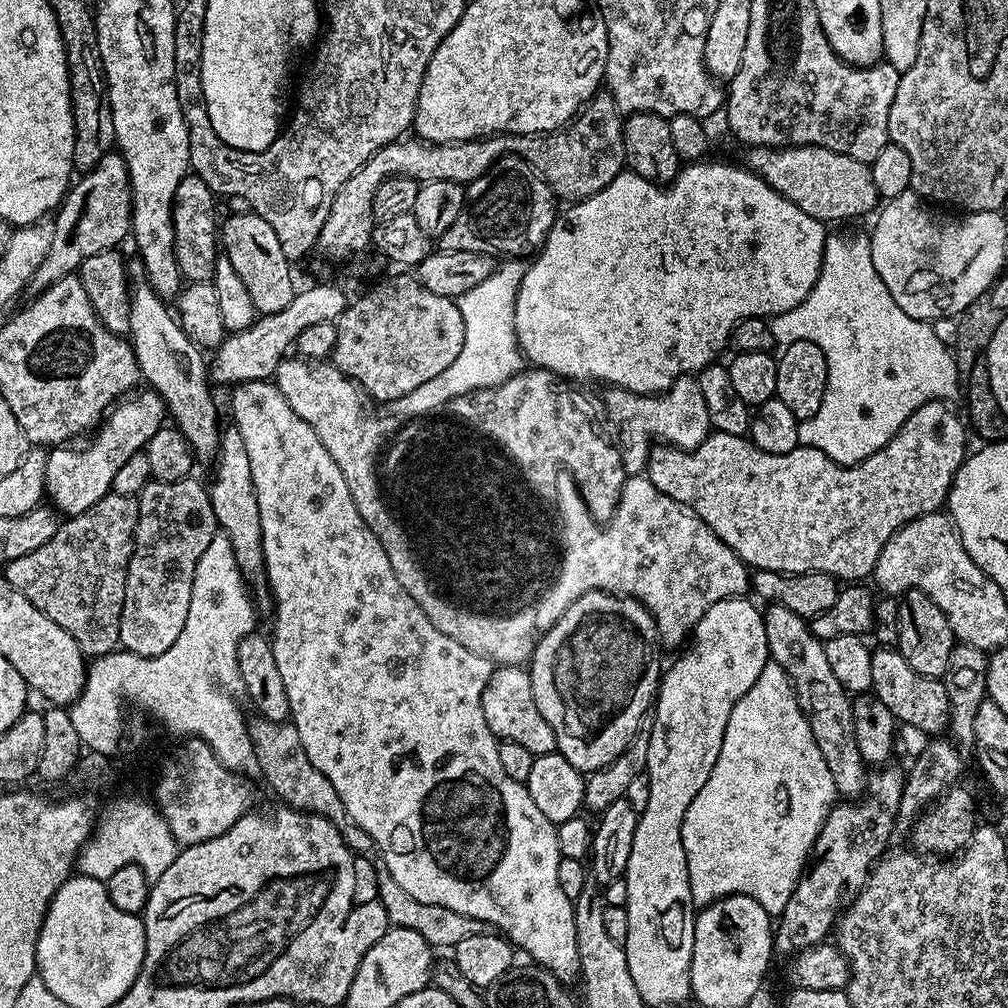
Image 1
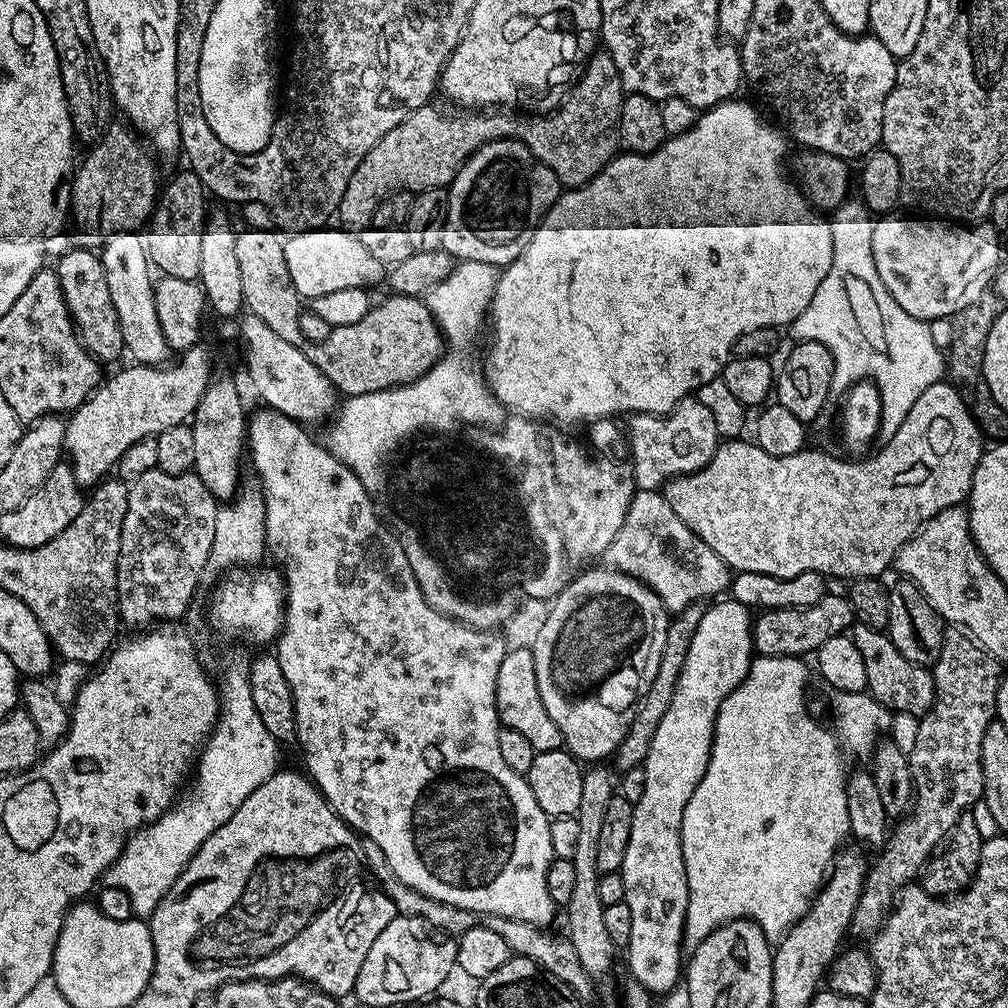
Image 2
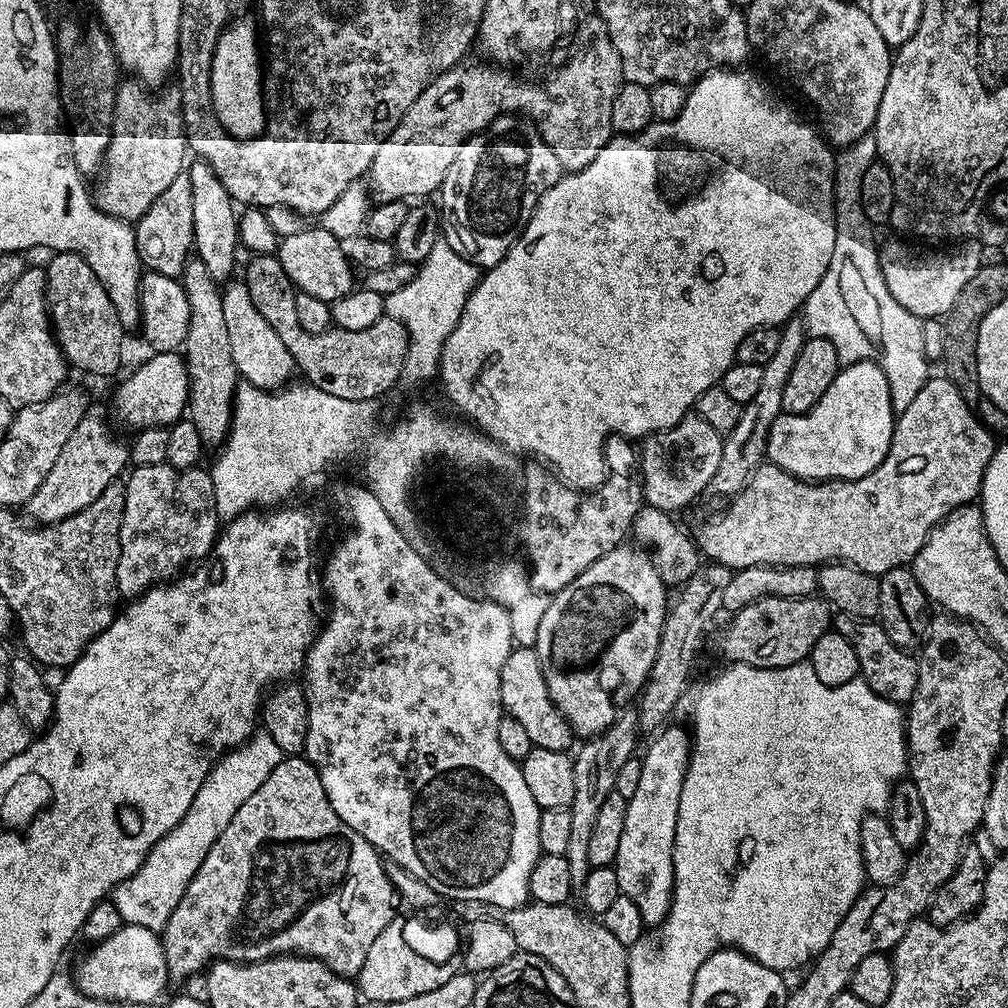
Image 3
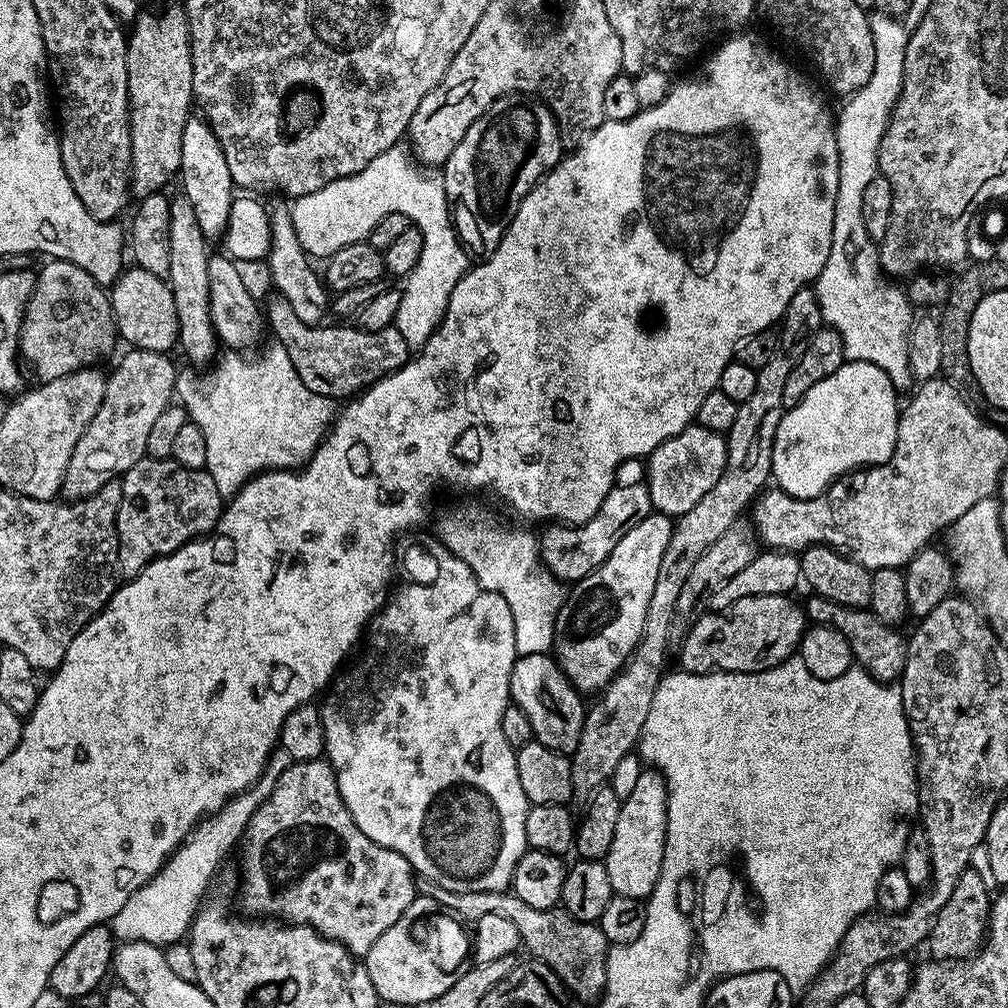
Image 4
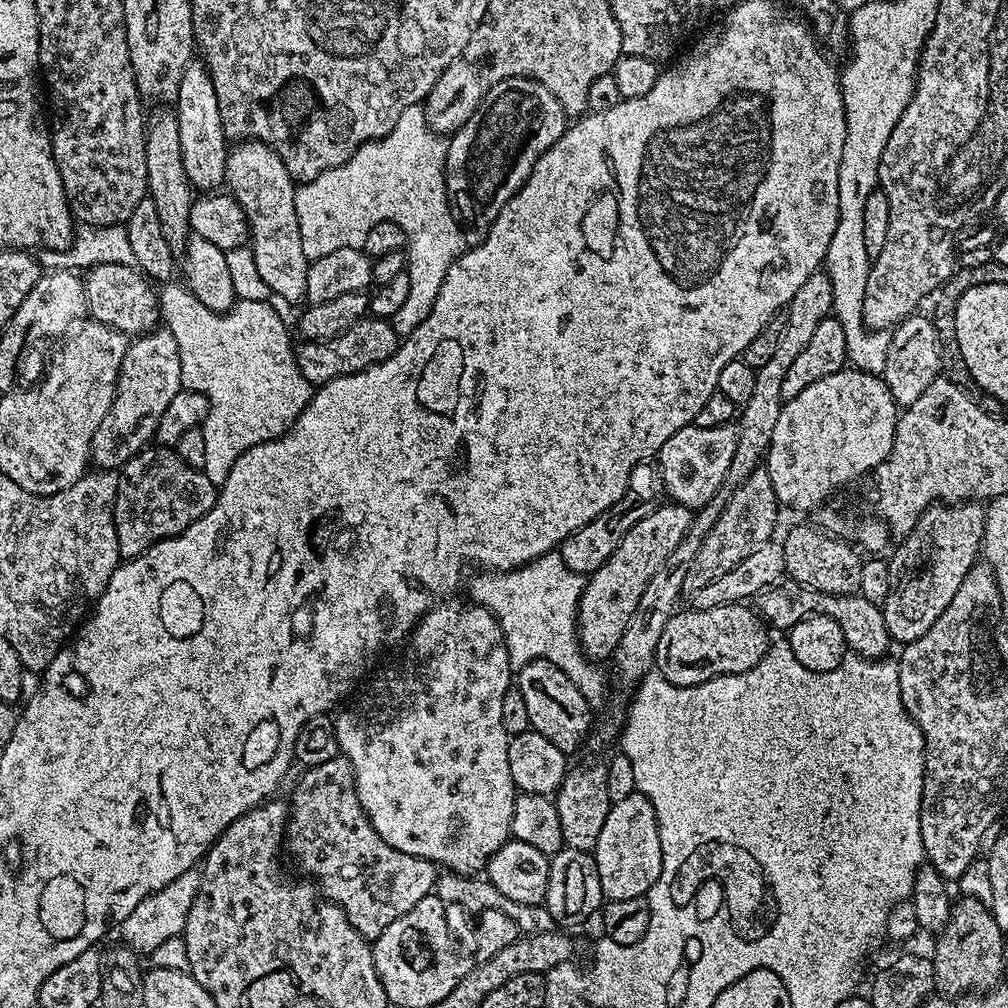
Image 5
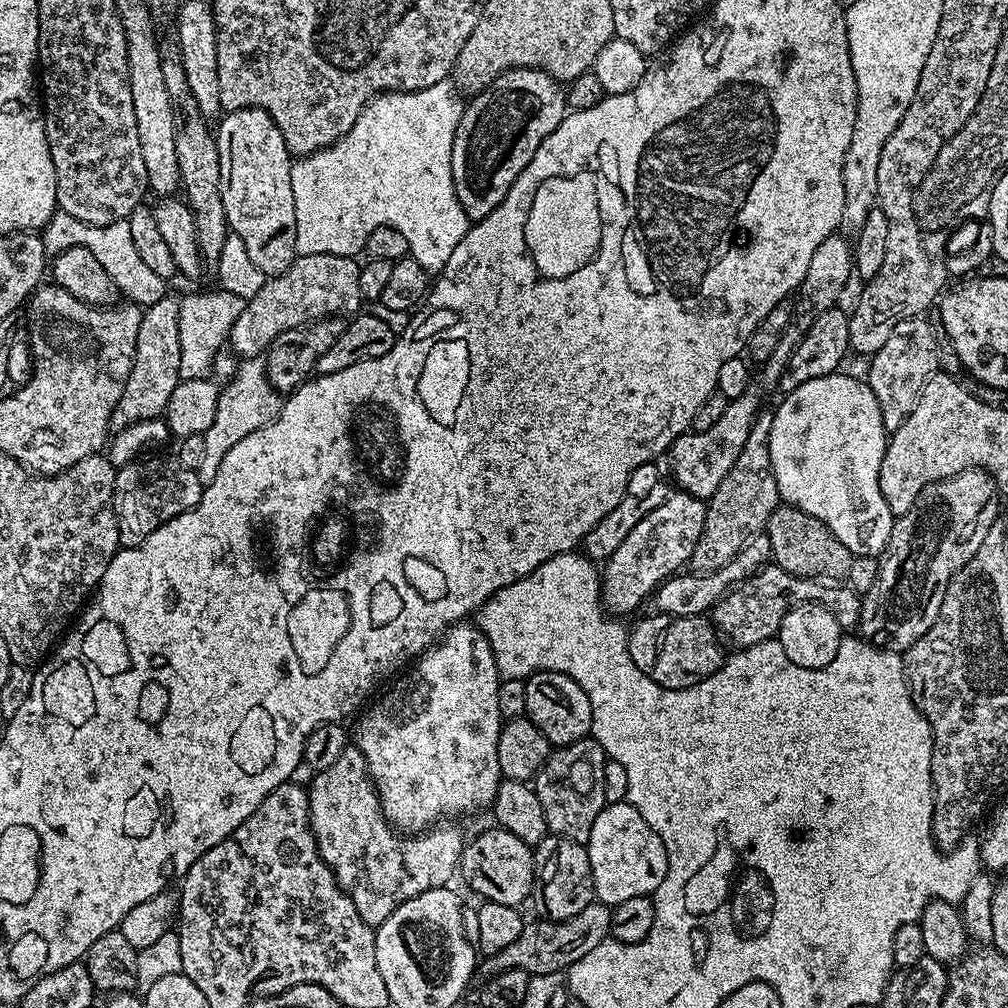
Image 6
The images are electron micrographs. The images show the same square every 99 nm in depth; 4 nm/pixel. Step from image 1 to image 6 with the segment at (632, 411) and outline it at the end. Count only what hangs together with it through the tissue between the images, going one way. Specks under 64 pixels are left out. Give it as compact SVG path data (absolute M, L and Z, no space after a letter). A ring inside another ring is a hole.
M749 386L738 398L728 401L726 414L722 419L714 422L710 430L701 432L687 431L672 443L670 457L672 456L672 476L676 479L675 487L679 491L695 497L707 498L722 486L722 478L730 474L734 462L738 462L738 454L742 454L742 446L746 446L746 438L750 438L750 430L758 413L761 411L760 392L756 386Z

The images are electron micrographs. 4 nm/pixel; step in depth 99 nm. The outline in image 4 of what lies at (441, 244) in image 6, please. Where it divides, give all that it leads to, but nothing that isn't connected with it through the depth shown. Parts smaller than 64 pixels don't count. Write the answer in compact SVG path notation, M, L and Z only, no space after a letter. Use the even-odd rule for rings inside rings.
M397 146L378 154L362 170L350 174L346 178L338 178L322 190L314 190L305 196L295 197L291 201L290 211L294 222L294 231L298 234L298 242L316 240L316 258L327 258L342 244L355 244L363 241L370 234L374 218L397 212L408 216L409 225L422 234L422 254L418 258L418 266L403 281L404 288L400 292L400 305L396 315L395 327L402 338L413 349L418 350L430 338L430 334L439 328L446 306L450 302L450 294L454 294L454 286L467 274L470 267L470 256L463 244L456 237L456 228L452 224L452 214L448 207L448 195L444 189L443 175L436 176L432 170L422 170L407 147Z

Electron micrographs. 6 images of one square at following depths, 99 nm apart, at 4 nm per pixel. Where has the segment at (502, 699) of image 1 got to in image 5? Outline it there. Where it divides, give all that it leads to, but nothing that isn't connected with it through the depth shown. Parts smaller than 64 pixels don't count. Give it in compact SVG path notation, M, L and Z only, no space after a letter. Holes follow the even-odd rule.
M531 660L518 669L518 686L526 702L526 711L530 713L531 731L542 734L542 738L550 738L550 742L566 754L572 754L583 740L589 739L594 724L593 709L588 700L582 698L582 690L578 690L578 686L558 670L558 666L548 660Z

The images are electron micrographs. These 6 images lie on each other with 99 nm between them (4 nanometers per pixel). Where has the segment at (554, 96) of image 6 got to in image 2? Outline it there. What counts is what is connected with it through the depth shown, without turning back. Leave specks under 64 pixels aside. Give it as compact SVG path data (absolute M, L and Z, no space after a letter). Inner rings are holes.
M495 140L494 142L490 142L478 149L460 167L458 174L446 189L446 211L444 213L444 229L440 231L440 246L444 251L452 255L453 261L456 262L469 260L470 262L486 262L487 264L495 264L497 266L513 264L522 254L522 250L526 250L530 238L536 232L536 227L538 227L540 221L544 218L544 213L548 211L549 207L560 195L562 195L562 185L554 174L554 170L550 170L550 166L538 162L538 158L534 158L534 154L530 154L530 150L526 150L526 146L522 142L518 142L517 140Z

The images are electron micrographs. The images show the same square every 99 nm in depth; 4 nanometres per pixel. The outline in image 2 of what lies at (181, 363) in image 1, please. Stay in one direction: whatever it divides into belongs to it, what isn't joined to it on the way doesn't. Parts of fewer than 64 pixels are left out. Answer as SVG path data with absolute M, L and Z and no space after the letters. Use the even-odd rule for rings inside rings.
M125 232L109 239L102 248L102 259L106 270L106 284L110 286L110 298L118 314L118 326L122 326L122 338L127 355L137 364L160 366L170 356L166 334L158 322L158 309L154 306L153 265L148 259L148 245L140 232Z

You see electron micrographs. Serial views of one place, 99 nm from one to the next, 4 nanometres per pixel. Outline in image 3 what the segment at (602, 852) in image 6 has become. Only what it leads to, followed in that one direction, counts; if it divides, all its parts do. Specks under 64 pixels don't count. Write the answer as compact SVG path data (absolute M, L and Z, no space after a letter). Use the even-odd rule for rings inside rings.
M665 727L649 746L648 753L643 753L642 775L634 789L634 798L626 806L626 827L622 830L622 843L614 865L622 895L638 906L648 926L663 924L672 909L678 798L682 798L682 782L690 755L689 733L672 727Z

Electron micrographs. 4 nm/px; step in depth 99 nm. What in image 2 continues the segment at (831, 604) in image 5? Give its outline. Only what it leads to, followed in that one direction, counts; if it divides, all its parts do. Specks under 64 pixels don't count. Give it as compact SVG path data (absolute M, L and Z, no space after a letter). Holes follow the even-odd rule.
M856 622L850 629L850 635L854 646L858 646L862 653L862 662L866 662L866 691L873 700L893 713L905 712L913 718L919 718L930 710L934 678L925 665L911 664L906 658L902 658L894 642L881 629Z

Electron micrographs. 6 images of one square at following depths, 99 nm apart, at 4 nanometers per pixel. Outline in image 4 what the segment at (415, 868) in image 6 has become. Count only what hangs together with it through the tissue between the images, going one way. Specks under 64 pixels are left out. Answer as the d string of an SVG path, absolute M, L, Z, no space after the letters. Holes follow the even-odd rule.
M324 758L297 760L280 775L275 790L254 810L248 828L244 831L239 852L241 888L238 888L238 896L240 892L240 904L249 912L245 912L249 917L275 918L277 921L290 924L308 924L319 936L324 936L328 940L337 940L343 948L348 948L357 958L368 955L370 946L374 946L374 942L378 942L378 938L382 938L382 934L386 930L390 930L390 926L394 926L394 922L398 922L398 918L404 916L404 911L416 901L418 895L416 876L410 862L406 858L402 858L402 854L398 854L386 846L378 846L378 842L366 838L366 834L362 834L362 830L358 830L354 818L350 818L350 810L346 810L346 802L342 802L342 794L338 790L338 782L332 765Z

